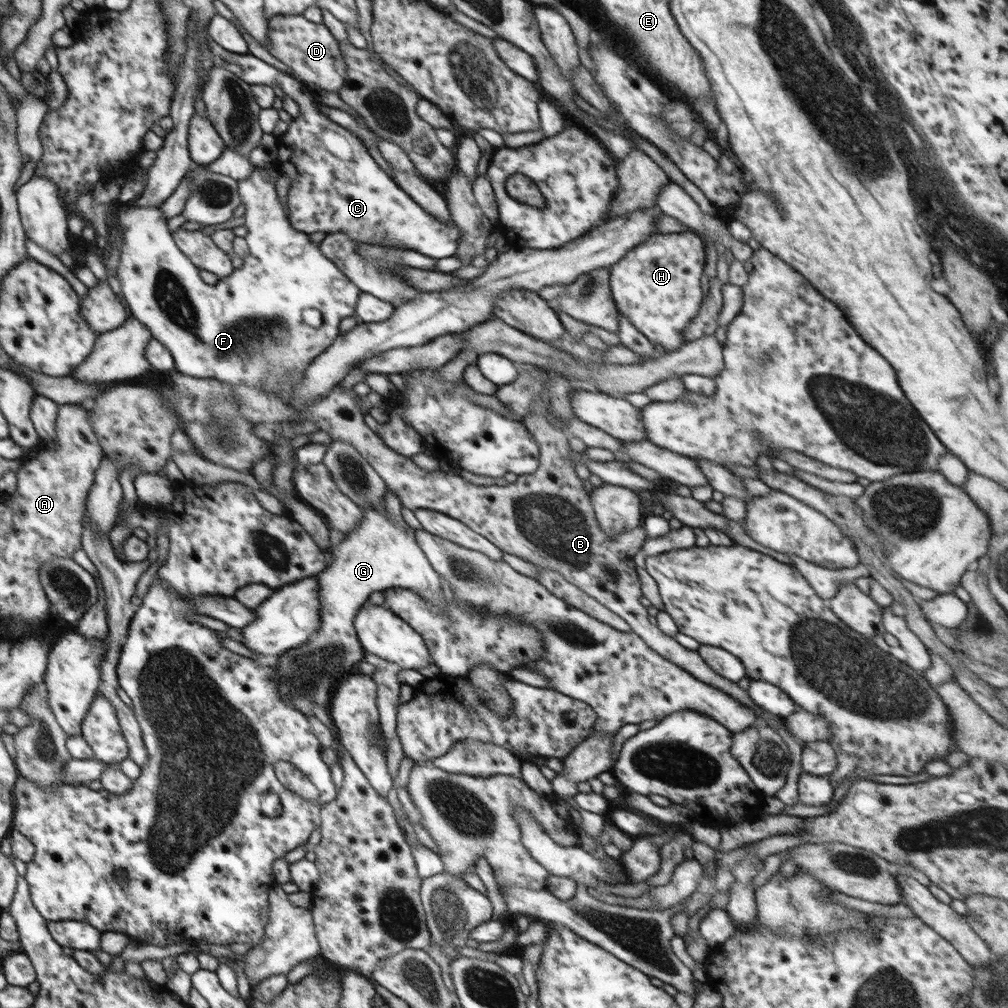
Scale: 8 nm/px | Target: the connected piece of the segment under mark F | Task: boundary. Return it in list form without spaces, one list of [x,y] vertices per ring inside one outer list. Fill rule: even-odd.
[[[254,170],[250,174],[250,178],[238,181],[238,193],[241,204],[246,209],[243,219],[247,227],[245,240],[249,249],[249,255],[244,259],[243,267],[234,269],[232,274],[221,278],[216,284],[211,285],[204,282],[199,273],[199,268],[194,266],[176,246],[175,240],[172,238],[170,231],[168,231],[167,221],[162,215],[162,208],[134,207],[122,213],[118,219],[118,226],[121,226],[122,243],[120,243],[119,248],[121,255],[117,276],[122,288],[122,294],[125,295],[132,316],[146,326],[153,338],[160,341],[170,351],[175,362],[175,369],[178,372],[194,378],[218,379],[229,384],[260,386],[265,392],[277,394],[277,392],[281,392],[281,382],[289,378],[289,372],[305,370],[321,352],[324,352],[334,342],[334,339],[339,335],[339,322],[344,318],[355,316],[355,303],[358,302],[361,290],[334,263],[324,257],[324,254],[316,244],[310,242],[310,235],[292,228],[288,217],[284,214],[284,208],[282,208],[282,202],[278,198],[274,180],[268,180],[268,176],[264,176],[262,172]],[[308,308],[323,312],[323,322],[318,328],[310,326],[304,320],[304,310],[308,310]]]

